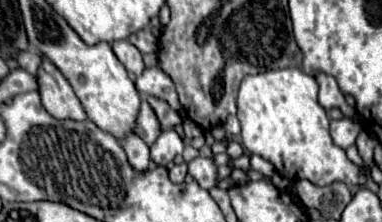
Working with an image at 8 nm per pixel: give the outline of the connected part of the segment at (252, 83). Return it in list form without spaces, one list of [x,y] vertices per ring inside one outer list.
[[[297,67],[247,75],[237,95],[243,147],[273,163],[277,173],[291,181],[309,179],[315,185],[331,185],[335,181],[363,185],[363,169],[353,165],[345,151],[331,141],[330,118],[317,101],[317,91],[315,77]]]

